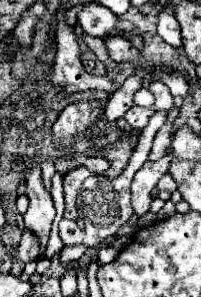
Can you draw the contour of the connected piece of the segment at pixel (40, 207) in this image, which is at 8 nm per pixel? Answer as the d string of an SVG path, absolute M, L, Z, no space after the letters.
M35 165L25 173L25 185L27 185L27 197L29 197L29 209L23 215L25 227L35 231L35 235L41 239L41 257L49 239L51 223L55 217L55 207L51 193L45 191L43 179L41 179L41 167Z

